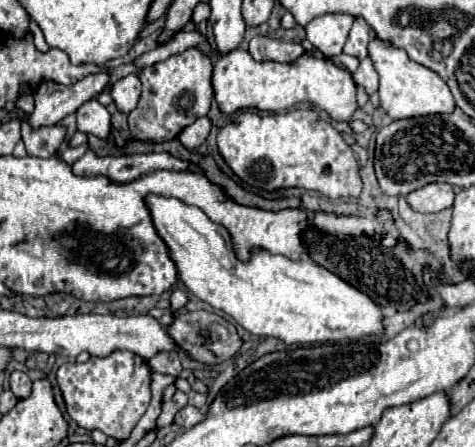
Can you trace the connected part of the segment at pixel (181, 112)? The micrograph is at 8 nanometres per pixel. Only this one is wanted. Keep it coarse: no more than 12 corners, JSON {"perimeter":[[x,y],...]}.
{"perimeter":[[189,48],[139,72],[135,140],[165,142],[209,112],[213,64]]}

